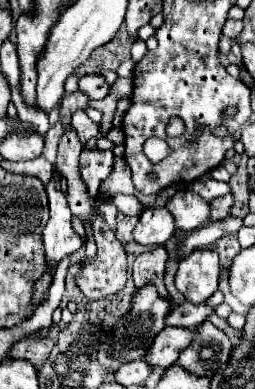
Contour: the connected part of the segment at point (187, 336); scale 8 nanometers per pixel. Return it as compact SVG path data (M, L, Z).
M163 328L149 346L149 352L145 354L145 362L157 370L157 368L169 368L169 364L177 362L177 356L183 348L191 344L195 338L193 330L187 328Z

